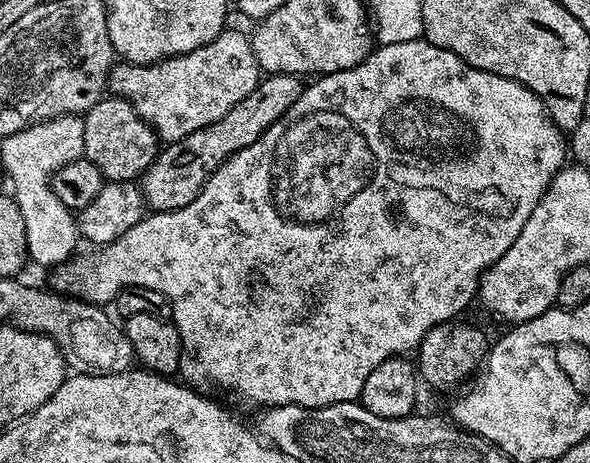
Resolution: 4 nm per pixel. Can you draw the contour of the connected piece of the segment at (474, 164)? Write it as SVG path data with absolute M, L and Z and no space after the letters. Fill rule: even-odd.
M423 37L406 40L402 44L380 46L373 49L367 60L362 64L358 64L349 70L339 70L333 74L317 77L313 82L316 82L313 86L311 84L305 85L304 91L298 96L298 100L281 116L279 122L270 124L270 128L266 128L266 132L262 136L258 136L258 140L254 140L252 146L242 148L230 155L208 177L206 184L198 192L198 196L194 196L194 200L190 200L190 204L186 204L186 208L149 213L138 224L134 224L134 228L130 228L130 232L126 232L118 240L114 240L92 252L96 254L88 254L85 258L73 256L60 263L51 271L51 289L55 293L79 298L93 304L115 303L116 295L127 286L145 286L146 288L154 288L154 292L162 292L162 296L166 296L166 300L172 306L170 321L178 328L182 340L182 356L180 357L178 374L185 383L196 384L194 382L212 381L214 385L221 386L224 390L233 390L238 397L245 398L248 402L257 402L260 408L269 406L318 408L330 404L357 401L362 392L362 387L366 384L366 379L370 377L370 372L374 372L374 368L378 368L378 364L382 364L382 360L407 355L409 353L407 350L415 351L426 336L426 332L430 332L430 328L434 328L443 322L451 323L453 319L460 316L455 316L455 314L462 313L471 302L474 302L480 289L480 277L483 276L485 270L489 270L500 259L502 252L506 252L506 248L510 248L510 244L514 244L514 240L518 240L518 232L522 232L522 224L526 224L526 220L530 220L530 212L534 212L538 200L542 200L546 188L552 183L552 178L565 165L566 138L552 122L552 117L545 111L542 99L534 92L530 92L530 88L526 88L506 76L498 76L494 72L474 68L458 56L454 56L454 52L438 48L433 42L429 42Z

